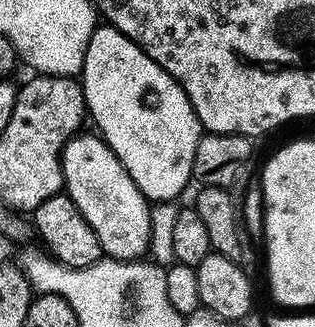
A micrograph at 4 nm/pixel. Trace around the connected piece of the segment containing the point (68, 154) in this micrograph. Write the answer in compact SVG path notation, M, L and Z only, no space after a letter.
M86 133L71 136L62 149L65 193L84 212L84 220L92 224L92 232L96 232L105 257L126 262L141 259L150 248L151 203L136 188L132 176L128 176L109 144L97 133Z

